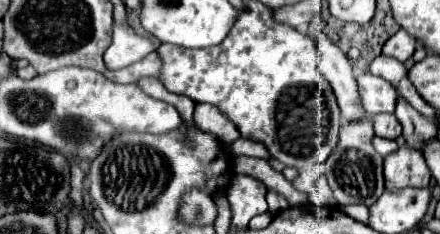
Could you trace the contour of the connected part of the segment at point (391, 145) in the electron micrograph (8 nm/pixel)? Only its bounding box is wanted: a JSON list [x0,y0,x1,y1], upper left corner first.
[373,136,399,156]

